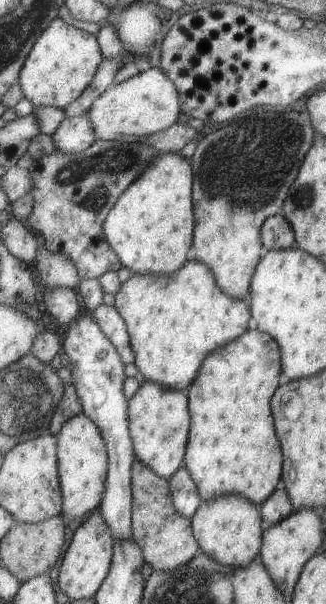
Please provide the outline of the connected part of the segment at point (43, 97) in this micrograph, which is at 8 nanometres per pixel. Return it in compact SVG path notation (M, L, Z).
M56 17L36 39L21 71L19 86L32 106L63 109L90 84L102 61L95 35L76 29Z

